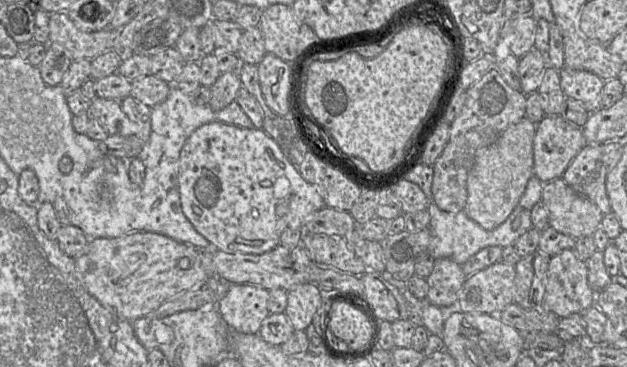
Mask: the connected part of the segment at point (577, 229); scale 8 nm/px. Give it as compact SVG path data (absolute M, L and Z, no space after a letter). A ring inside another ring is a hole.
M561 178L544 183L541 202L548 211L549 225L575 239L592 238L604 218L604 214L593 202L574 191Z

